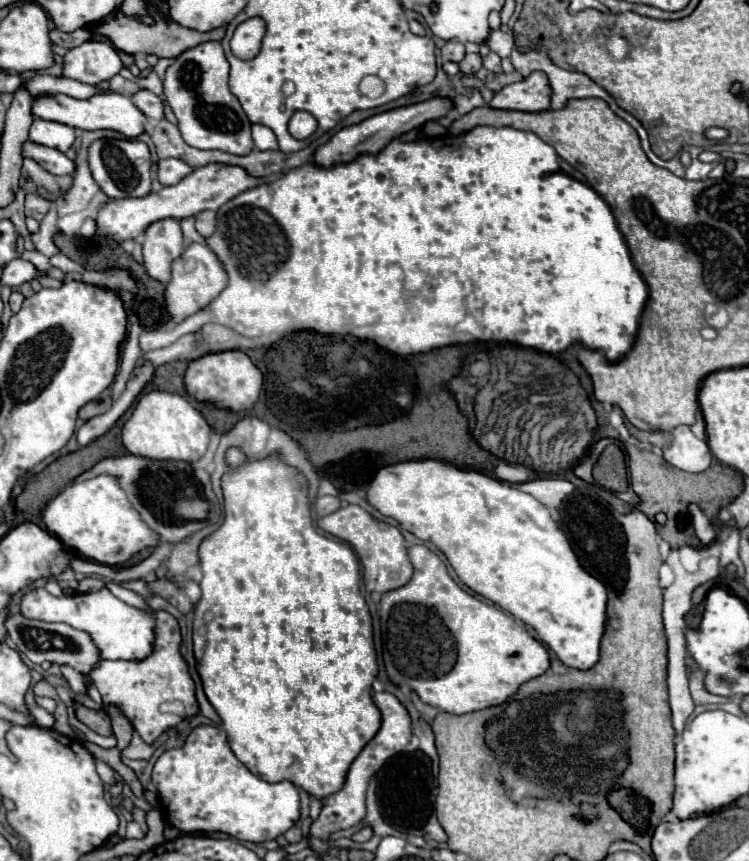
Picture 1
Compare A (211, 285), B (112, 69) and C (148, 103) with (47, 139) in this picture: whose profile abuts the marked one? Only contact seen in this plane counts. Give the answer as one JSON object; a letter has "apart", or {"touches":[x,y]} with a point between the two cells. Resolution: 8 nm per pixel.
{"A":"apart","B":"apart","C":"apart"}

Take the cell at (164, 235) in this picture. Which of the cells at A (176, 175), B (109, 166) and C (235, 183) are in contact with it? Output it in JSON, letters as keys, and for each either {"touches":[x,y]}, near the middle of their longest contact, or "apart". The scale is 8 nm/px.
{"A":"apart","B":"apart","C":{"touches":[158,220]}}

